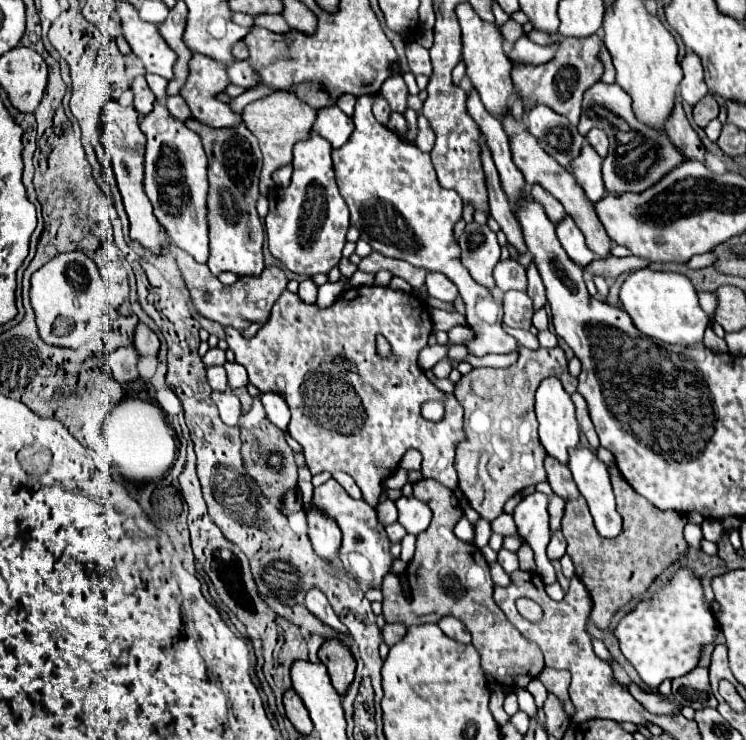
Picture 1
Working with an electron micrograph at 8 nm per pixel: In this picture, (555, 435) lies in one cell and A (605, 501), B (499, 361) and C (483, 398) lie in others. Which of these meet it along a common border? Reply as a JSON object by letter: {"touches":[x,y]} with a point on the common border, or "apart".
{"A":{"touches":[569,453]},"B":"apart","C":{"touches":[535,411]}}

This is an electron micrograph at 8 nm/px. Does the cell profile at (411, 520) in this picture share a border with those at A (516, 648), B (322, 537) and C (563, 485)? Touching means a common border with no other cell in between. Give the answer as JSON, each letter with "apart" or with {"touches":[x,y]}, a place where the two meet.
{"A":{"touches":[430,511]},"B":"apart","C":"apart"}

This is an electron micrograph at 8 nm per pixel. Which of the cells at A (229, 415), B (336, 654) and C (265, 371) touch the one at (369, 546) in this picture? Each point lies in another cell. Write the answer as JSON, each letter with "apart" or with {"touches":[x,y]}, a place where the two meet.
{"A":"apart","B":"apart","C":{"touches":[368,504]}}

